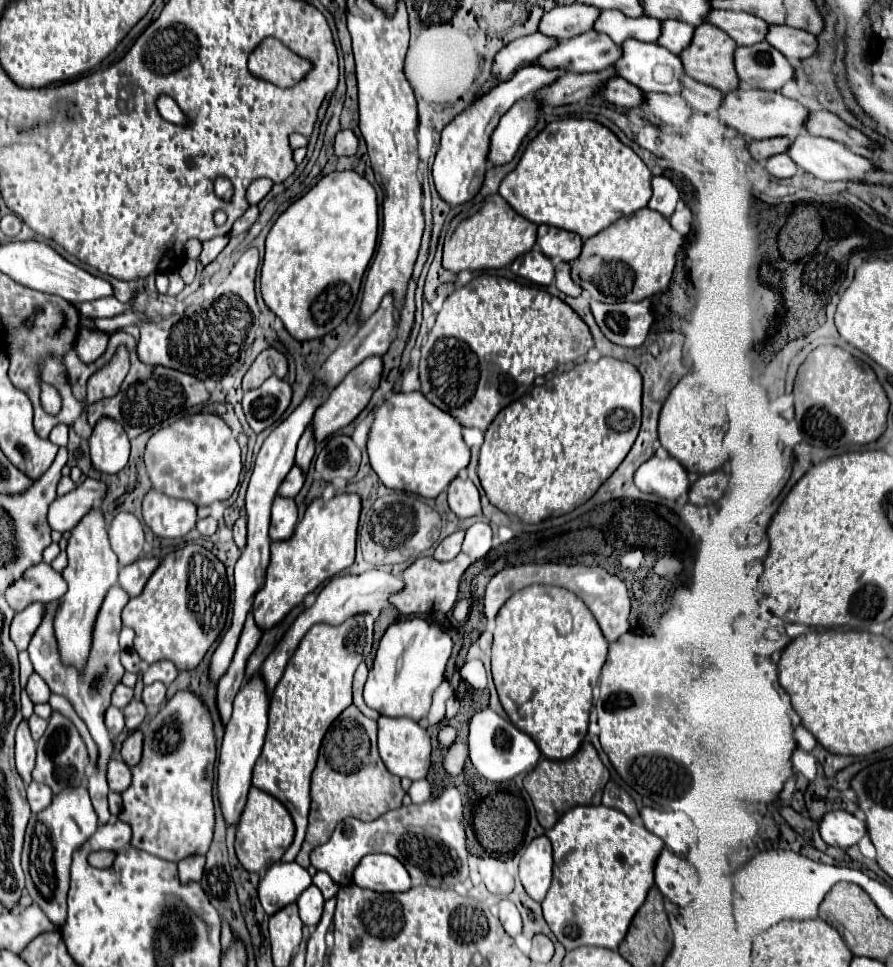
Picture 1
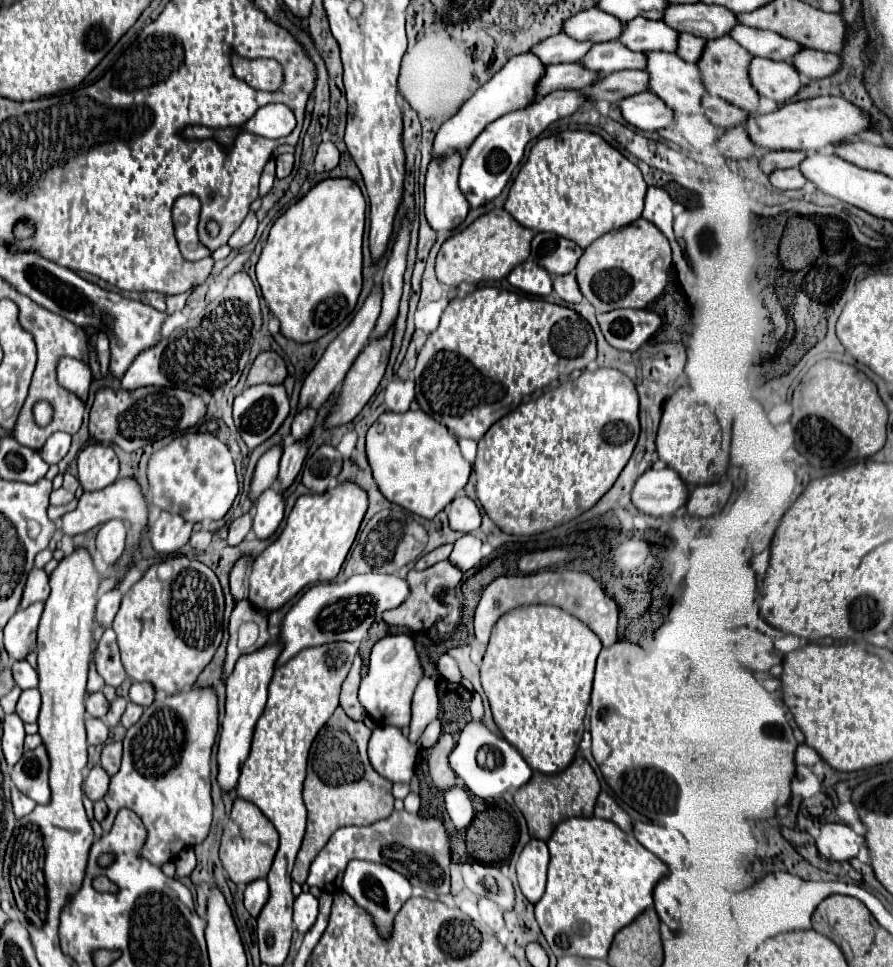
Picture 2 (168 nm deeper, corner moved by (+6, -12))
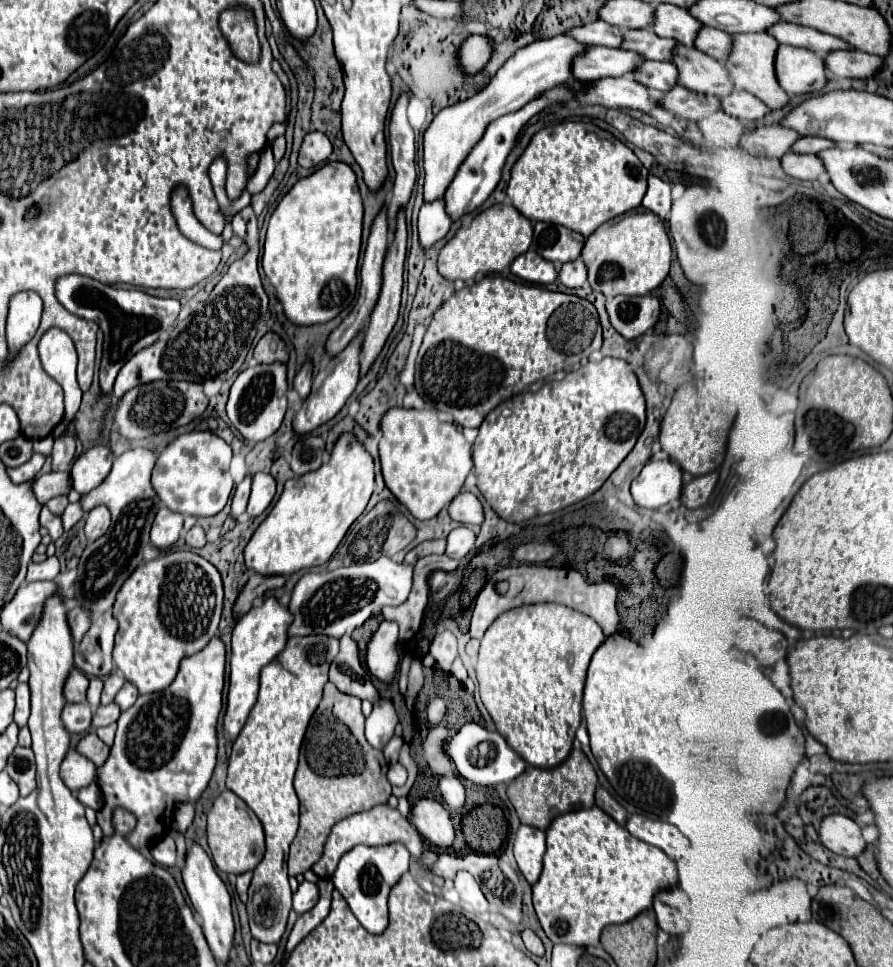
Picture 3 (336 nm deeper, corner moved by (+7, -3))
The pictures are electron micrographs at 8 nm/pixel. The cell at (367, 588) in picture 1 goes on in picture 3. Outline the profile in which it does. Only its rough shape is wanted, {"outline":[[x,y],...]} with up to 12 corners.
{"outline":[[389,557],[305,573],[289,635],[339,639],[409,597]]}

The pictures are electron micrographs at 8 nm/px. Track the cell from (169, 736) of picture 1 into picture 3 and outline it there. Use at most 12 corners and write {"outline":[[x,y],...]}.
{"outline":[[225,645],[181,659],[175,681],[119,715],[99,767],[113,835],[139,849],[171,829],[217,759]]}

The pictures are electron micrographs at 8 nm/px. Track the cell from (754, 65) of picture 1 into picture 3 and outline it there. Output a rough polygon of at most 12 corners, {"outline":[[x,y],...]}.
{"outline":[[779,45],[775,69],[789,95],[827,85],[823,57]]}

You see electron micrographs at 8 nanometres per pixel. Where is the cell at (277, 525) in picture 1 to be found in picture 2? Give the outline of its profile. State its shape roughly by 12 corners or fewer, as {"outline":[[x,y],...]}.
{"outline":[[266,490],[256,502],[252,530],[260,540],[284,520],[284,498]]}

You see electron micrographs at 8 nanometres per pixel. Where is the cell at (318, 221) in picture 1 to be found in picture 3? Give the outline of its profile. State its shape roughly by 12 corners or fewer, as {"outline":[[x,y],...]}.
{"outline":[[345,163],[299,179],[263,271],[295,325],[355,299],[363,201]]}

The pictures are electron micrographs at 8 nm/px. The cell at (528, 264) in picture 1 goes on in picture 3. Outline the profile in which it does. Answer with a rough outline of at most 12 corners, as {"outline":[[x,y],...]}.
{"outline":[[535,251],[519,255],[511,273],[523,281],[553,283],[555,265]]}

